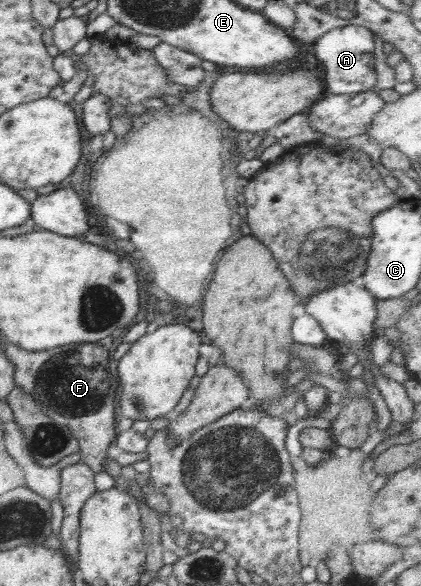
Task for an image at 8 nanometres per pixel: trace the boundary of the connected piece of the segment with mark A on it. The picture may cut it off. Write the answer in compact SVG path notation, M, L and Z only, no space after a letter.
M343 26L334 28L320 36L313 45L316 57L325 71L324 84L327 92L336 95L357 94L369 91L377 84L375 72L374 33L363 26Z

